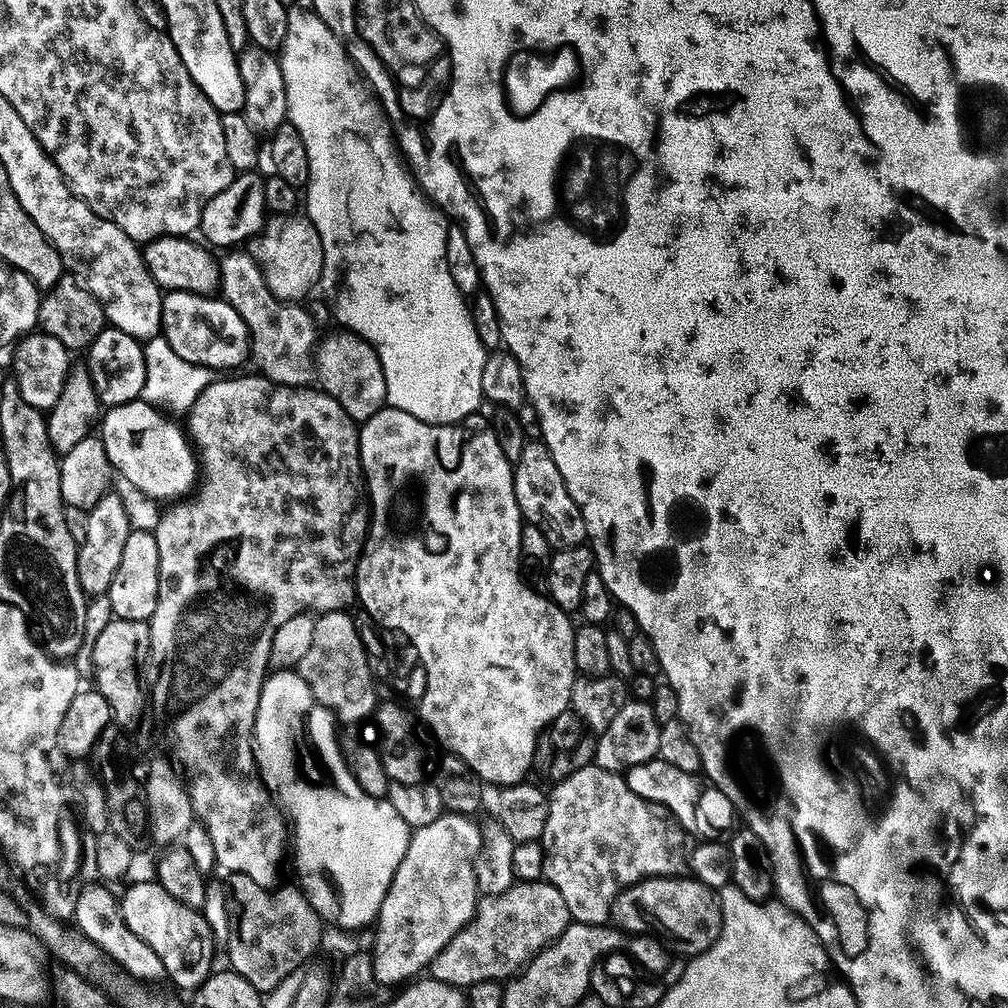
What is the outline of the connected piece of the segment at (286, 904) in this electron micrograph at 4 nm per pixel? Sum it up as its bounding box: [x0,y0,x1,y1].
[226,887,321,994]

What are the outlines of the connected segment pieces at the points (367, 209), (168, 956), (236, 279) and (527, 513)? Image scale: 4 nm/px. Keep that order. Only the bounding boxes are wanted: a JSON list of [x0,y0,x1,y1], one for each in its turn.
[[278,4,486,424],[119,880,214,990],[218,250,318,388],[512,442,588,549]]

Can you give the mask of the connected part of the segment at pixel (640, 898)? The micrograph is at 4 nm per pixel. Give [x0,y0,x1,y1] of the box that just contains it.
[611,874,724,958]

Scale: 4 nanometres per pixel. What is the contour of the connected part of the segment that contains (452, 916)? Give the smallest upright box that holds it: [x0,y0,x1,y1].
[370,814,482,984]

